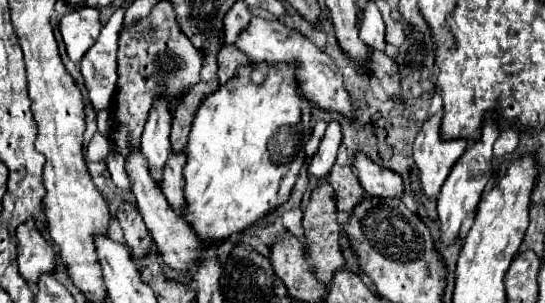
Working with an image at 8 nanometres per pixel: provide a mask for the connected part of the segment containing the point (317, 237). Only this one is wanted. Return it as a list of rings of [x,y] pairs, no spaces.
[[[323,182],[319,184],[309,198],[307,210],[303,214],[303,226],[305,226],[305,246],[307,246],[307,254],[315,264],[317,270],[317,278],[323,284],[331,284],[333,274],[341,268],[345,268],[345,258],[341,254],[341,244],[339,244],[339,234],[341,234],[341,226],[337,224],[337,206],[335,206],[335,194],[331,184]]]

